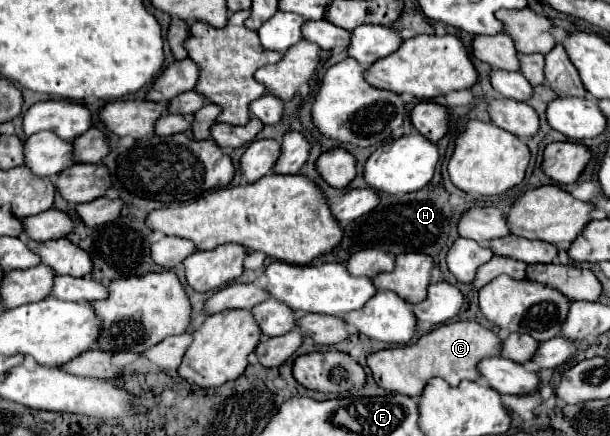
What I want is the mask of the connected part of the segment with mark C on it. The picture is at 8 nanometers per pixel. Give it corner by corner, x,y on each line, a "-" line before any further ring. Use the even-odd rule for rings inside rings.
456,321
430,331
412,345
372,353
368,357
368,365
380,387
394,393
420,397
428,381
434,377
442,377
450,385
458,385
464,379
478,381
482,377
478,371
478,363
486,357
498,357
500,353
502,339
494,331
482,327
476,321

